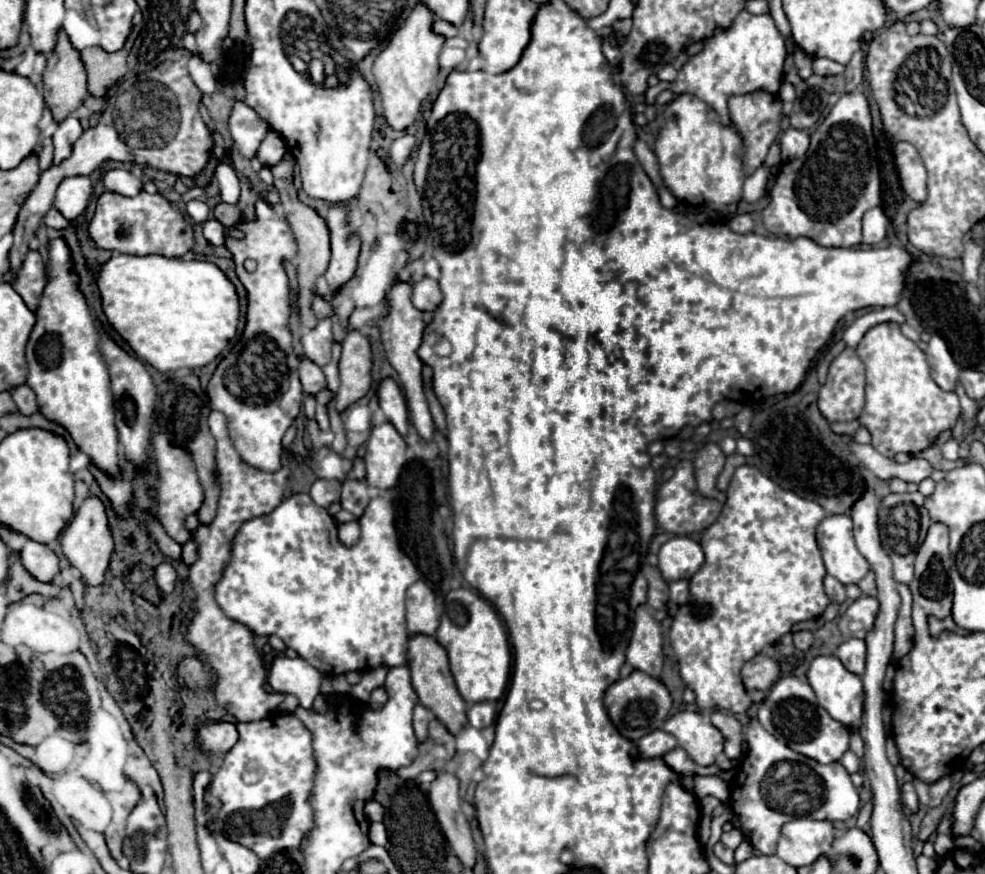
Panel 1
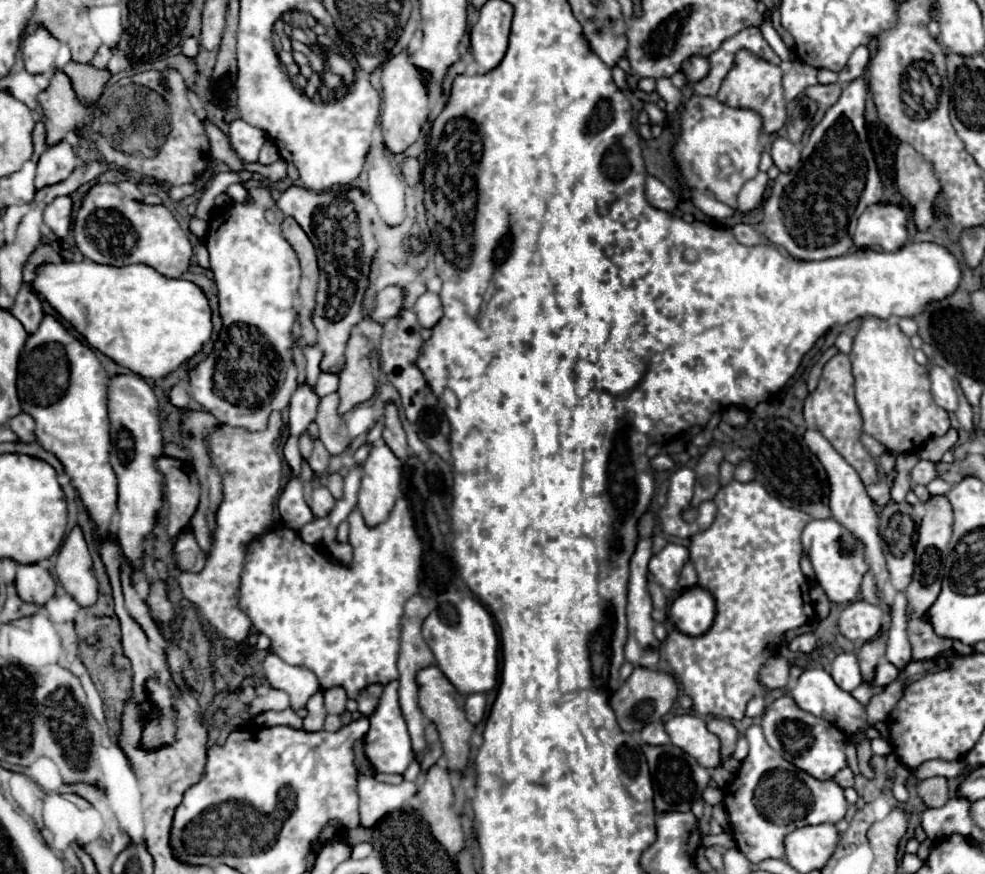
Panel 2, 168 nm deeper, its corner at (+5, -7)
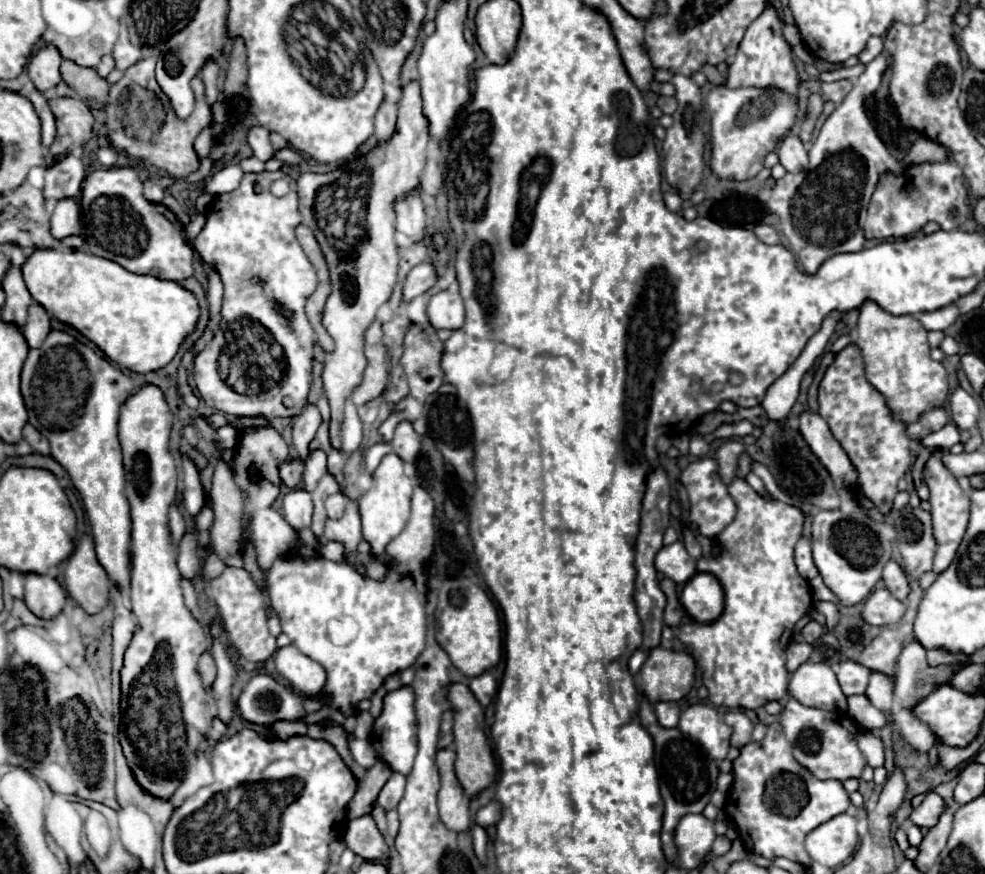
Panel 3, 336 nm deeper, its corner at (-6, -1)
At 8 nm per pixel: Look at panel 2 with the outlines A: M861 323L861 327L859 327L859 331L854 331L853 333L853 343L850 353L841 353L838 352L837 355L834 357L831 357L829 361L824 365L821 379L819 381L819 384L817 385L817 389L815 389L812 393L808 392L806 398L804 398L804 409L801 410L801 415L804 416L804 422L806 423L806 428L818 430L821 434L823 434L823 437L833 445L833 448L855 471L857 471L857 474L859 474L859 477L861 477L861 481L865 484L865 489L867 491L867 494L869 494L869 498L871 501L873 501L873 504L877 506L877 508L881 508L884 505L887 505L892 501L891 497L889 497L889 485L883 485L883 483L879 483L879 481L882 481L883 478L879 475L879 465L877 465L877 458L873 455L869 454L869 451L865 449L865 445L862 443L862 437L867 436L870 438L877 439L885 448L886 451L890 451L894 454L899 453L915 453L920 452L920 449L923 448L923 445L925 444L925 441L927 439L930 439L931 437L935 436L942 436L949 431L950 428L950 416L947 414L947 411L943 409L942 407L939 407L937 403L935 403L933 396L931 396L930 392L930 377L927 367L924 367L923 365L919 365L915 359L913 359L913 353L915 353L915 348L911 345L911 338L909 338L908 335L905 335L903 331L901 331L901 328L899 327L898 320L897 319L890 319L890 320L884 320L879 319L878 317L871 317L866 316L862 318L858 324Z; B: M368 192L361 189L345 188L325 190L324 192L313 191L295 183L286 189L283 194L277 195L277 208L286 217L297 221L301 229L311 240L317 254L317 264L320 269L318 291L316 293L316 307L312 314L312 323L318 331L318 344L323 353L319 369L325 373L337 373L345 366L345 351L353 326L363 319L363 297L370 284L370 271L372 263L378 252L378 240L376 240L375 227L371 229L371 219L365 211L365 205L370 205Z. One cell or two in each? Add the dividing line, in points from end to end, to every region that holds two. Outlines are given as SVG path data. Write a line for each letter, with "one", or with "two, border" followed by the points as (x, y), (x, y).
A: two, border (848, 354), (853, 378), (854, 397), (861, 417), (861, 428), (865, 435)
B: one

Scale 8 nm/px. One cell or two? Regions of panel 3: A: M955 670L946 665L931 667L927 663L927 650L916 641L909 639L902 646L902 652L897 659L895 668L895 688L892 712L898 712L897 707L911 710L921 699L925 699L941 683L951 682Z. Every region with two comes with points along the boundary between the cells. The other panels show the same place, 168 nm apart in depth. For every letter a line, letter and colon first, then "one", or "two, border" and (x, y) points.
A: one

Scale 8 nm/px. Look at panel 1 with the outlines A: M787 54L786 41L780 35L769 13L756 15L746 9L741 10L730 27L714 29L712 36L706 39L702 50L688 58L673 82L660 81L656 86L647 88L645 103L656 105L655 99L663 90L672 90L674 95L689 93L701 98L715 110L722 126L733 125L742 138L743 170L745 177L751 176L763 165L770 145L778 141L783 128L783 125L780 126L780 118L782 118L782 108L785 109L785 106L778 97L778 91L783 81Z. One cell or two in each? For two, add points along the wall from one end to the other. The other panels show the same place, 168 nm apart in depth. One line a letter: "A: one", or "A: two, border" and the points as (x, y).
A: two, border (777, 97), (764, 90), (735, 94), (727, 102), (731, 124)

